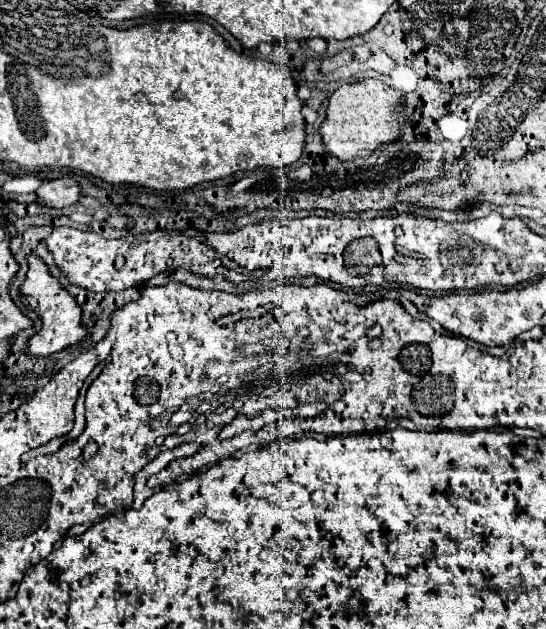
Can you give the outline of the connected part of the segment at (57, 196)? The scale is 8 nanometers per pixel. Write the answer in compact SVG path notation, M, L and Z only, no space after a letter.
M58 178L46 180L36 190L36 202L48 208L64 208L78 204L80 200L80 186L72 178Z

